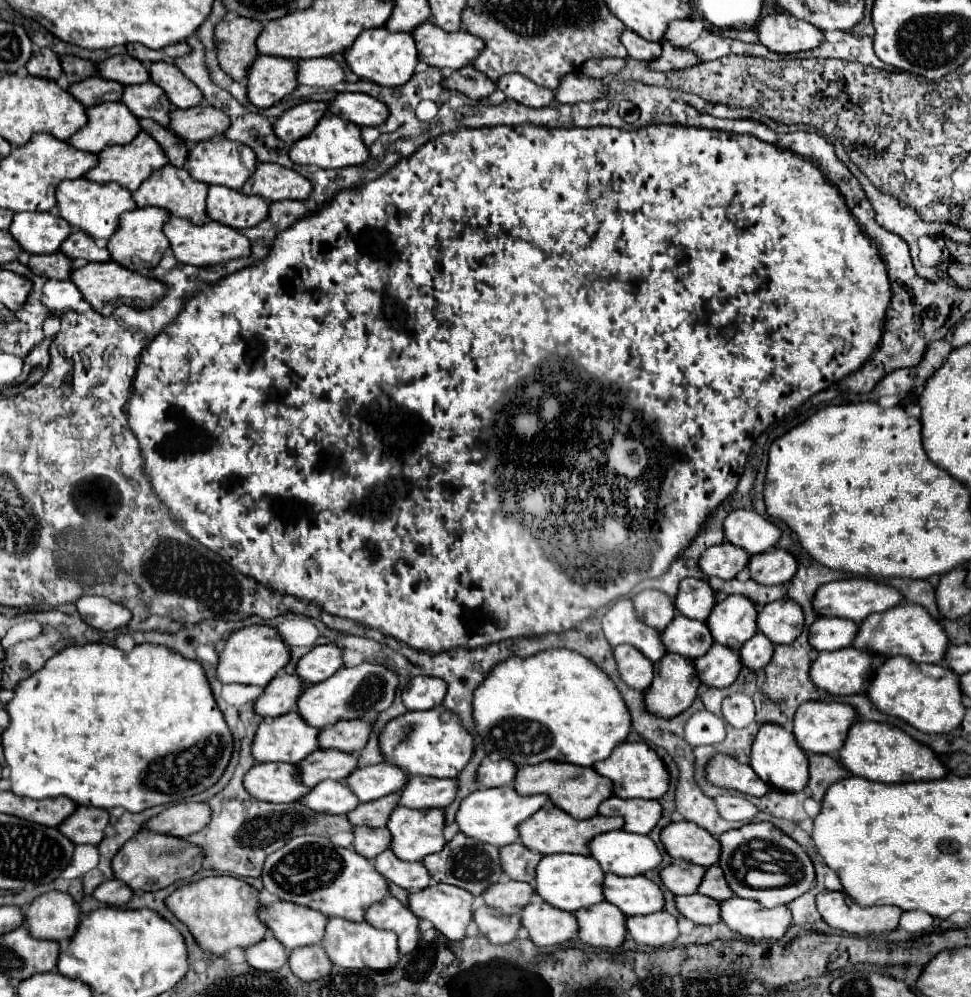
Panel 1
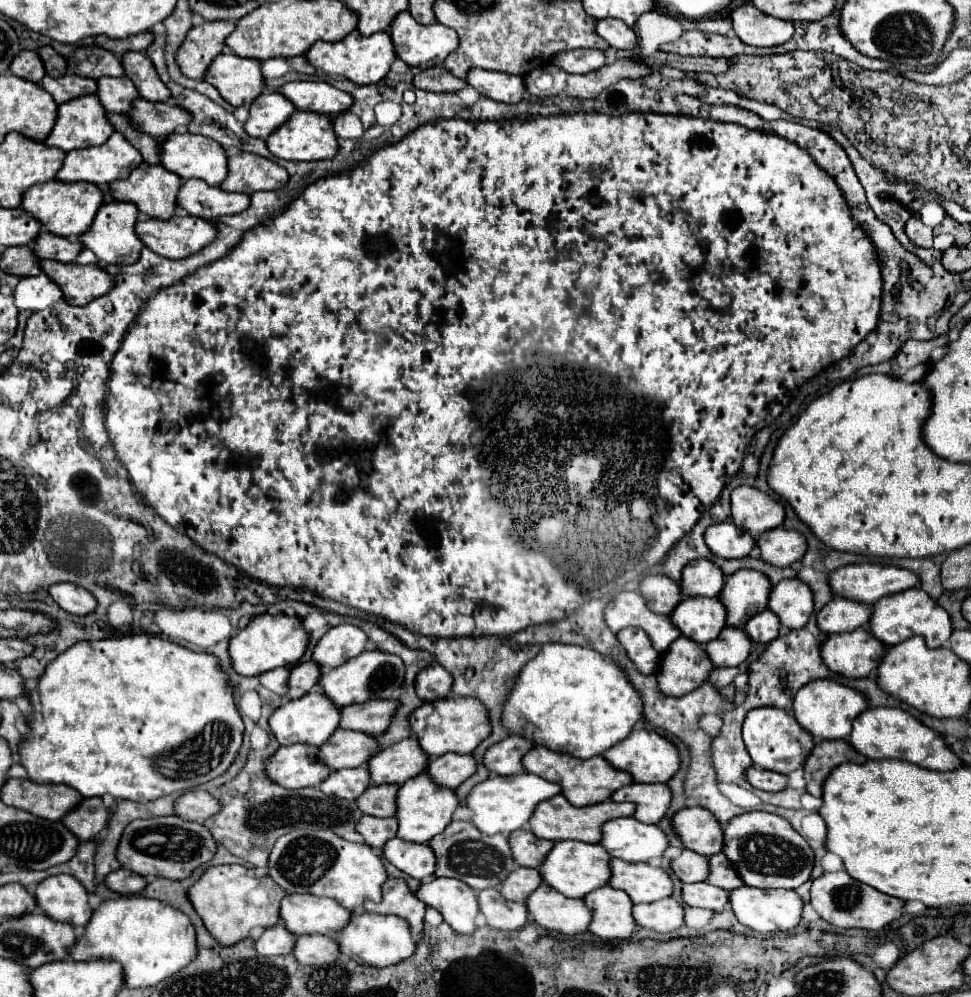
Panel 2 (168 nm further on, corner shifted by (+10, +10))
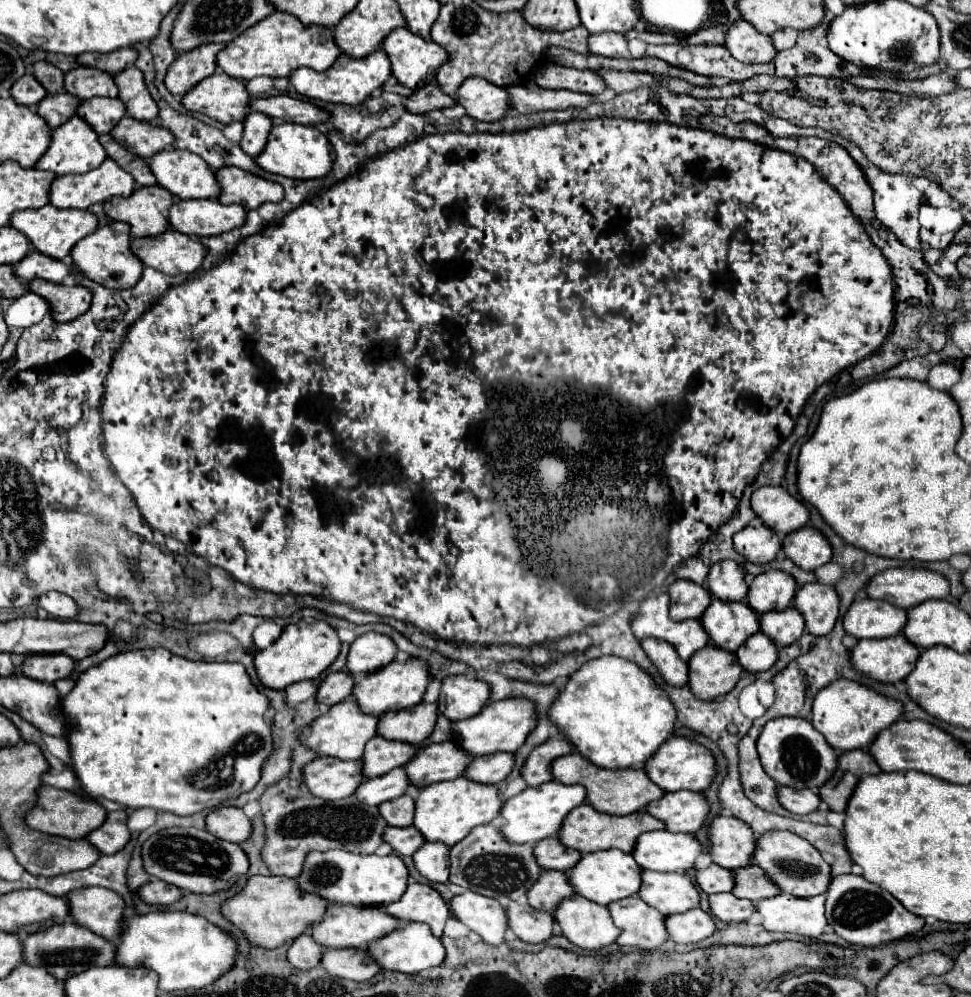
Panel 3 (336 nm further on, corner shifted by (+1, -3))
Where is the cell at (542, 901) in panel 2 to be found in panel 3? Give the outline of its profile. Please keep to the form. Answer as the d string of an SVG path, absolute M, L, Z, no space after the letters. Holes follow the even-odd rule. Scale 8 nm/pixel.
M581 895L561 901L555 917L563 935L581 949L601 949L621 935L621 929L615 927L609 909L591 903L589 899L581 899Z

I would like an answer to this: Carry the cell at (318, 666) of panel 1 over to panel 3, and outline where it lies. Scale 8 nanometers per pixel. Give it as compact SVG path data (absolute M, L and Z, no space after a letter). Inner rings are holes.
M365 633L355 639L347 655L347 671L357 677L359 673L373 673L389 665L397 653L397 645L389 635Z

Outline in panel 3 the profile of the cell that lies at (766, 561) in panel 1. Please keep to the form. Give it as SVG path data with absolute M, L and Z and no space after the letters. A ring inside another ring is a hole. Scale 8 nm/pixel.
M813 525L789 533L783 539L783 551L793 563L807 571L815 571L817 567L829 563L833 557L831 543Z

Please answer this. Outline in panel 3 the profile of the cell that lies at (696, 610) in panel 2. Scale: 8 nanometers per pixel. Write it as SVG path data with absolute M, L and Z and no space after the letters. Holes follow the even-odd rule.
M713 599L701 617L701 623L715 647L737 651L745 639L759 631L759 615L747 603L721 603Z

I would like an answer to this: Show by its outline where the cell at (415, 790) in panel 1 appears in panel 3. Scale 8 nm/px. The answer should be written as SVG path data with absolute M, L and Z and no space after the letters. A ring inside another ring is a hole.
M493 753L493 755L483 755L483 757L475 757L471 761L471 765L465 771L465 777L469 777L471 781L477 783L489 783L489 785L497 785L499 781L503 781L511 769L515 767L515 753Z

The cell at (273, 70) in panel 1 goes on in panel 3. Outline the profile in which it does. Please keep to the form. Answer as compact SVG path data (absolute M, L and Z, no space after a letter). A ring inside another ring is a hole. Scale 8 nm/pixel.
M215 73L183 95L181 105L187 111L203 113L219 123L233 123L245 119L249 93L243 81L237 81L225 73Z

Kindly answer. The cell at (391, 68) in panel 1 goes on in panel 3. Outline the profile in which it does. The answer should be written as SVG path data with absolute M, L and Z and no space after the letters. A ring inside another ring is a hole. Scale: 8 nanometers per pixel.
M377 49L365 59L353 59L347 55L339 55L333 67L323 73L317 73L307 67L299 67L289 75L289 87L293 87L299 95L309 99L319 99L325 103L343 103L343 105L361 105L367 97L381 89L381 85L391 77L391 65L385 57L383 49Z

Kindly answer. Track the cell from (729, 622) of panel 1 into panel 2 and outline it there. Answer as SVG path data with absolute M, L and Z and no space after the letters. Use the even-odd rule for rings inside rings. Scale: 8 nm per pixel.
M740 570L726 578L720 602L726 608L726 626L744 626L748 618L766 610L770 582L756 570Z

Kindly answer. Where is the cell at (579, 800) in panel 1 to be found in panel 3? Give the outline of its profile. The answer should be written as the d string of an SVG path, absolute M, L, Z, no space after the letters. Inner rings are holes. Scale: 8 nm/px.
M569 753L551 763L551 773L561 783L579 783L587 789L587 801L601 813L611 815L629 815L637 809L645 809L651 801L661 799L665 791L657 787L653 781L647 779L645 769L617 769L617 771L605 771L601 767L593 767L583 755Z

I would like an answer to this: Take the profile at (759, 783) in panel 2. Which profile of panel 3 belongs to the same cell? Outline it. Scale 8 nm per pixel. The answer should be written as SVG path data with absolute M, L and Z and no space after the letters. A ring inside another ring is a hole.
M779 787L777 791L777 797L781 801L781 805L795 813L795 815L807 815L807 813L813 813L819 809L819 803L821 803L821 797L819 793L815 793L813 789L789 789L789 787Z

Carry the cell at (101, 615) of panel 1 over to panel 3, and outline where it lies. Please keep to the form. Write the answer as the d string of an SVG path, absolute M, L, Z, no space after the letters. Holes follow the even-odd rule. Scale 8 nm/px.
M49 591L49 593L39 595L37 607L57 619L75 619L75 615L79 611L77 603L69 595L63 595L57 591Z

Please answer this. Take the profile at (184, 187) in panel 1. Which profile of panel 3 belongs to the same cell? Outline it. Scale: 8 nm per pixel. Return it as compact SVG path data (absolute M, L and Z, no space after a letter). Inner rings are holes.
M159 185L139 187L129 197L109 199L103 211L113 221L123 221L131 227L133 237L161 235L167 227L167 211L173 205L173 195Z

